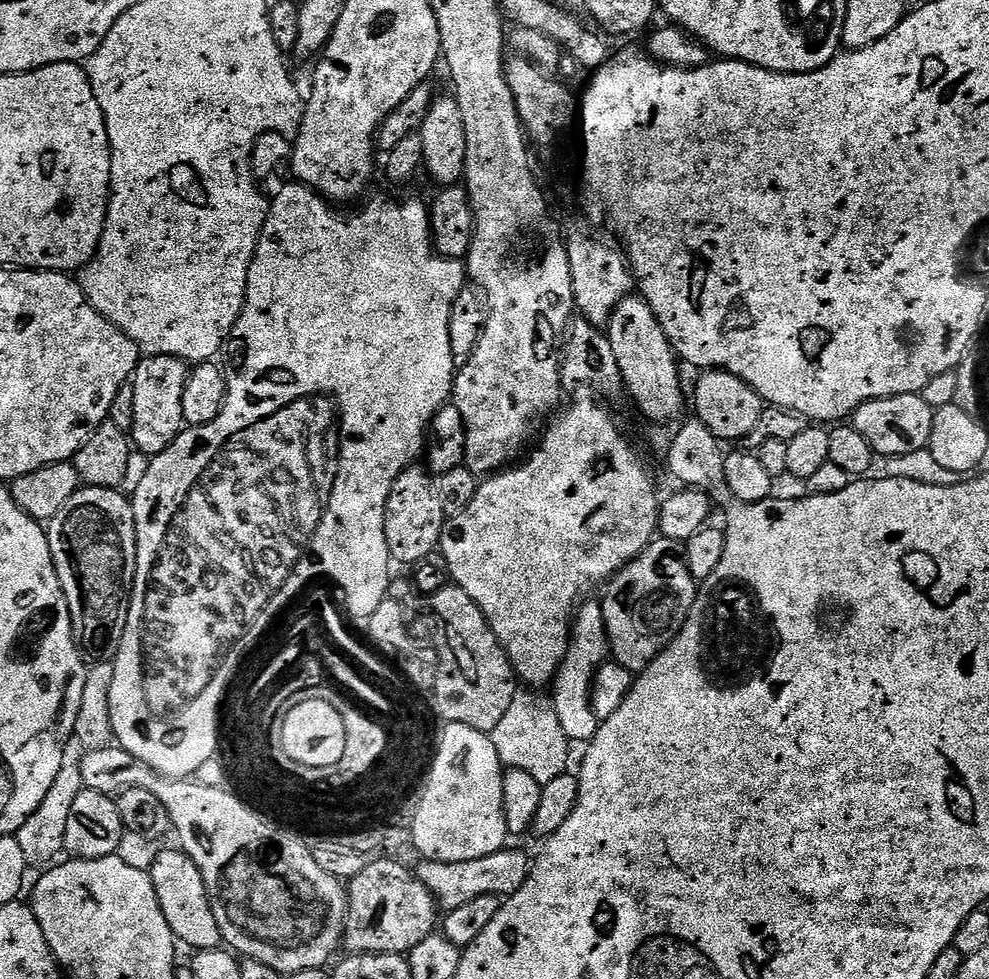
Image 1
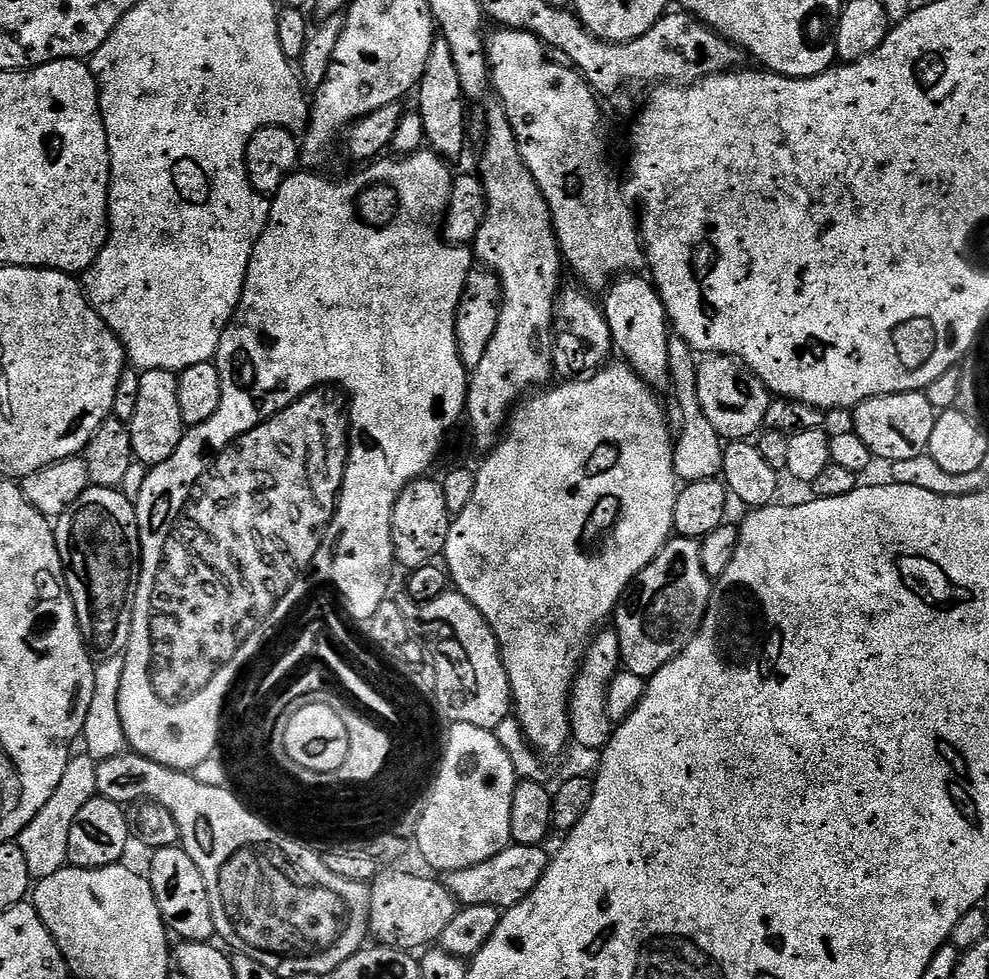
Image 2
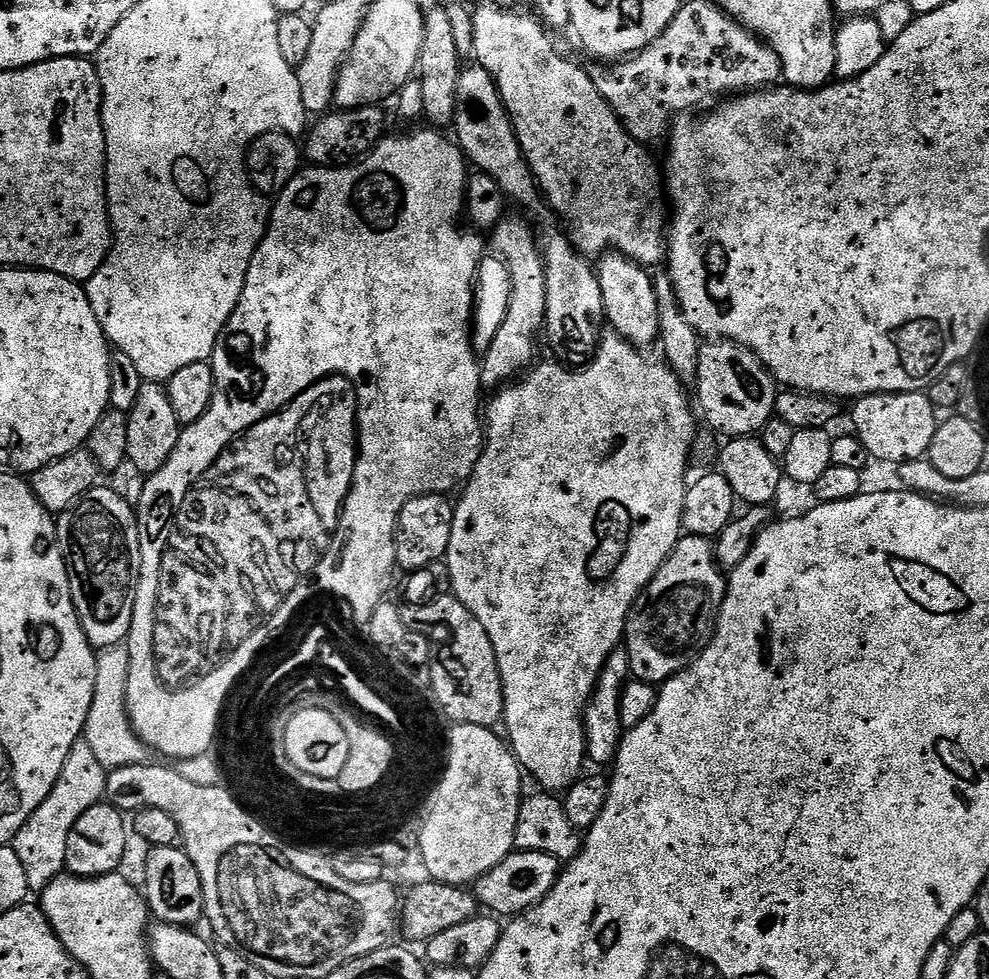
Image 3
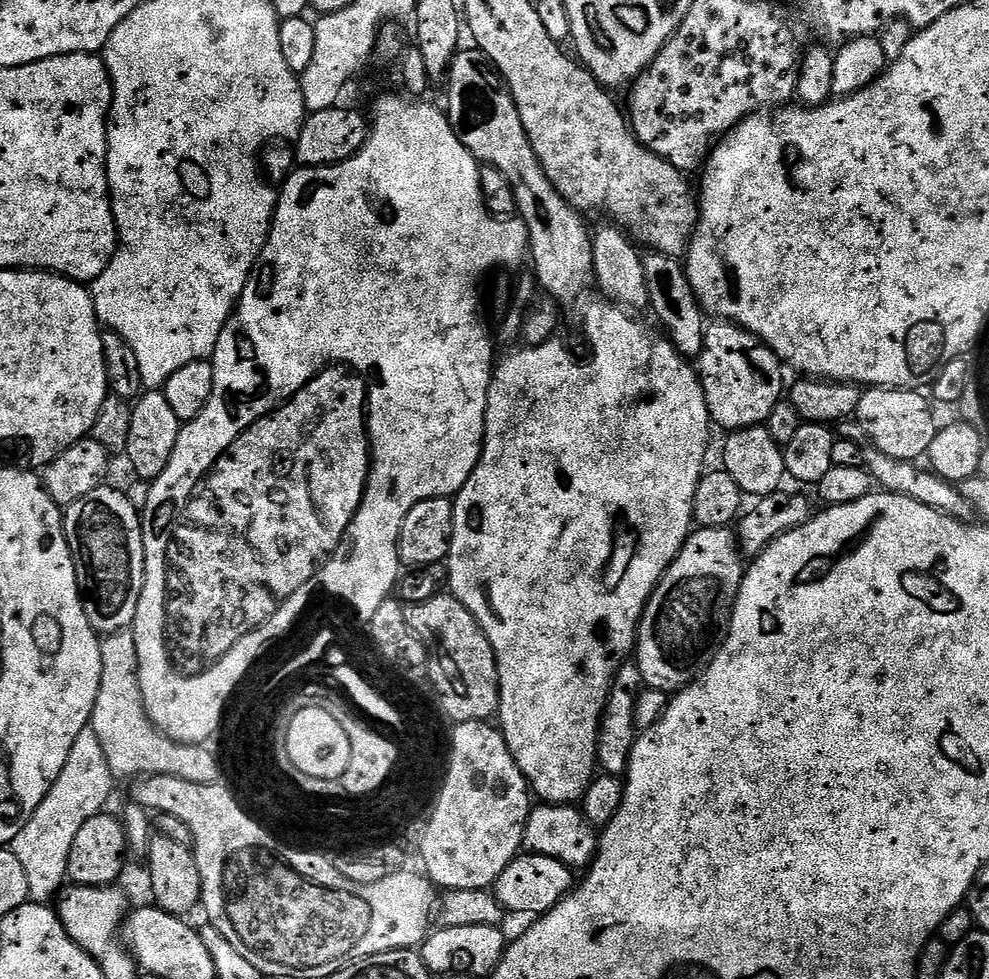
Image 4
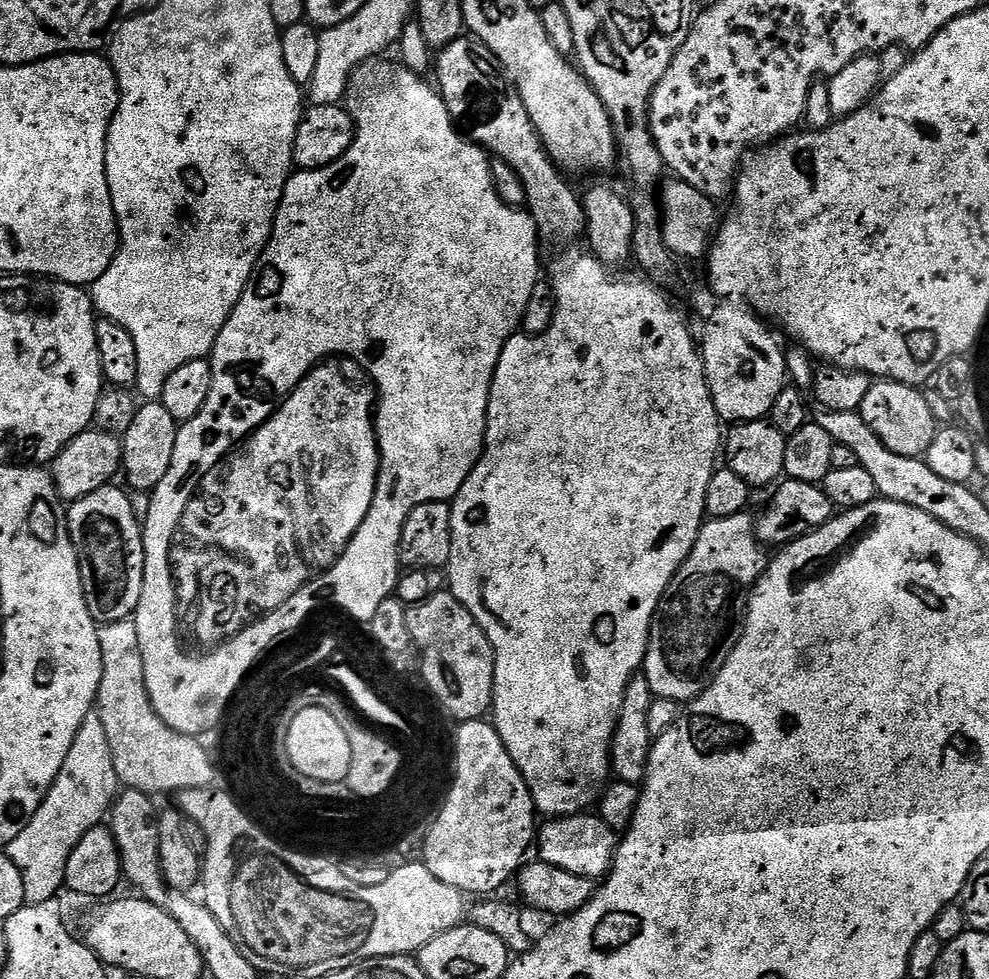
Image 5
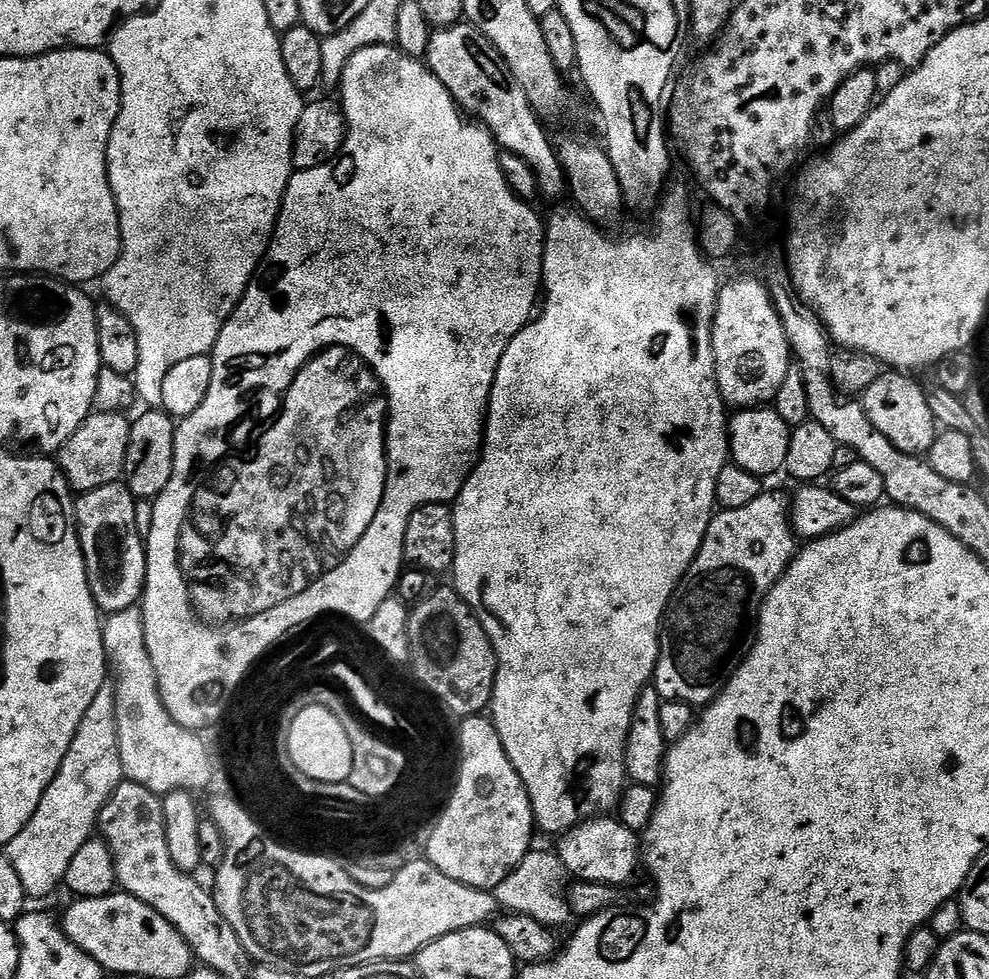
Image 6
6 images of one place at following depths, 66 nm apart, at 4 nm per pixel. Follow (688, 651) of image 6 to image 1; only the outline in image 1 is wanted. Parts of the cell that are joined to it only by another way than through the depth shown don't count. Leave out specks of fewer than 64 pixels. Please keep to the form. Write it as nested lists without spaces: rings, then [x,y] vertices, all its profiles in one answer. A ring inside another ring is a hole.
[[[653,539],[642,554],[607,581],[607,588],[602,607],[611,659],[639,674],[682,631],[696,601],[698,581],[688,569],[685,545],[679,540]]]

